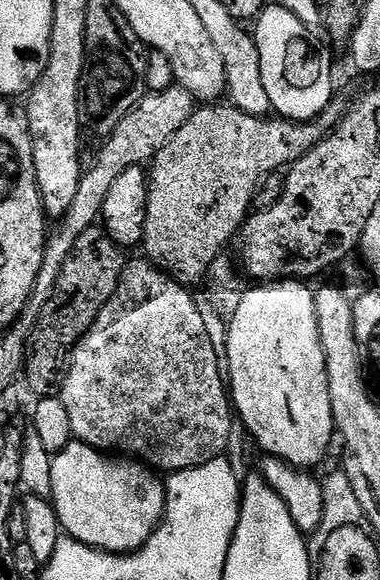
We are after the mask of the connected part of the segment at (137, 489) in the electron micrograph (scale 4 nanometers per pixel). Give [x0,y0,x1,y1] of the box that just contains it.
[21,433,165,555]

